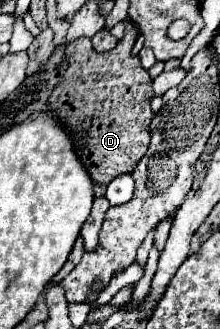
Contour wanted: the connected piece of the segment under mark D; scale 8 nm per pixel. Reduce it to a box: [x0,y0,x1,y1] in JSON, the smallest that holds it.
[48,19,154,185]

